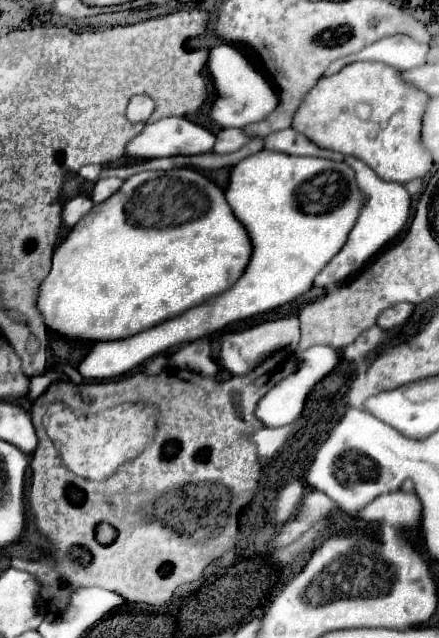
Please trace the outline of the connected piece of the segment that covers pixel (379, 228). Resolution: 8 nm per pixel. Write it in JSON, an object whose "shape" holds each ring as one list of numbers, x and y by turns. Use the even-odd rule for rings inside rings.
{"shape":[[345,157,345,161,349,159,349,165,353,165,355,169,355,177,357,177,357,185,361,195,365,197,363,207,359,211,359,217,345,241,345,245,341,247,341,251,317,273,313,285,315,287,329,287,335,283,345,281,349,275,355,275,357,271,363,269,363,265,381,251,381,247,391,241,393,237,399,235,399,231,405,229,407,223,407,215,409,215,409,193,405,191,405,187,401,183,393,183,393,181,383,181,375,175,375,171,371,167,367,167,363,161,359,161,357,157]]}

